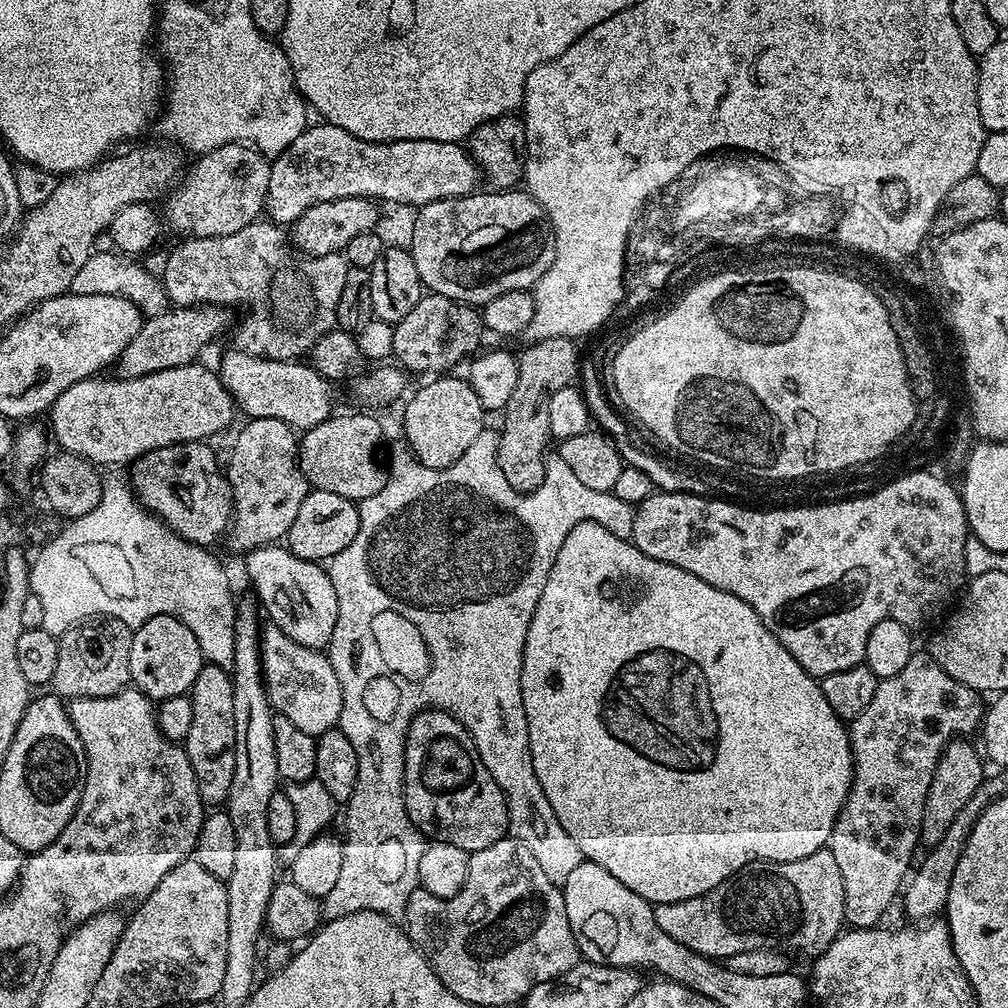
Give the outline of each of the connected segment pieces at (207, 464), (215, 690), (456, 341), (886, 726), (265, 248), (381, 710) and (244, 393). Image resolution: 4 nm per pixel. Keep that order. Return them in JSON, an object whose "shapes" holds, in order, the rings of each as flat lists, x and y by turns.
{"shapes":[[[191,440,185,444,162,446,139,456,130,468,130,484,137,501,182,538,205,546,212,546,219,536,221,539,232,522,232,487,210,445]],[[205,663,190,689,194,718,190,730,182,741,182,747,194,766,198,778,198,794,205,806,220,806,230,794,230,782,234,782,234,686,231,675,225,669]],[[424,294,421,295,418,306,414,306,414,310,410,310,402,322,394,325,392,356,395,363,409,373,444,374,455,369,452,367,463,356,471,357,481,347,480,332,482,333,480,313,473,305,461,304,460,301,445,296]],[[922,650,922,652,917,651,913,654,910,662,906,662,906,666,902,666,902,670,898,670,898,674,877,679,874,698,870,698,870,706,866,706,866,710,862,710,862,714,858,714,858,718,851,720,848,728,848,742,852,747,852,785,848,791,846,802,834,822,826,847,834,854,834,859,838,861,838,871,842,873,842,886,846,890,844,919,852,928,877,927,883,921,880,919,887,914,888,907,894,902,897,903,902,892,902,885,905,883,906,877,914,864,912,855,915,854,916,848,918,849,920,844,920,823,922,822,923,806,926,802,927,790,930,789,931,779,934,778,935,766,950,740,971,737,979,729,985,710,985,705,980,704,980,700,982,700,981,693,968,688,962,682,955,681,949,674,946,674,945,670,942,670,938,662,932,660,927,651]],[[264,218,250,226,242,226,235,234,218,238,185,239,168,256,162,283,167,299,175,307,190,308,198,304,249,306,253,296,260,296,260,284,268,280,268,268,280,260,280,252,290,246,281,225]],[[485,430,482,434,478,434,478,438,474,438,472,445,466,449,466,454,462,454,462,458,458,458,458,462,454,462,454,466,450,466,449,468,431,468,430,466,421,464,420,461,417,460,415,454,408,451,407,444,397,442,392,448,392,464,390,460,386,471,388,474,388,481,382,486,382,490,378,490,378,494,370,494,370,498,359,501,360,525,358,526,358,534,354,534,354,542,350,542,350,546,346,546,346,550,342,550,338,555,333,556,326,564,328,577,330,578,330,582,334,582,334,590,338,594,338,622,334,626,332,641,328,643,326,649,328,660,334,666,334,674,338,674,338,686,342,686,342,714,340,715,338,727,342,734,346,734,346,738,350,738,350,742,354,746,354,754,358,754,358,782,354,782,354,794,350,794,350,798,346,801,348,813,344,816,344,836,342,835,344,853,342,854,342,870,338,874,338,882,334,882,334,890,330,890,330,894,326,894,322,898,322,912,328,920,336,920,340,916,345,916,351,912,361,912,362,910,370,910,371,912,377,912,382,916,389,916,391,918,403,917,406,902,410,898,410,894,413,890,419,885,418,862,424,853,426,840,420,829,415,828,410,822,406,806,402,803,402,797,404,795,404,743,406,742,406,734,408,733,410,722,419,714,419,712,423,712,426,708,439,708,450,713,458,722,462,722,462,726,471,734,472,741,476,744,476,749,482,758,482,762,486,766,486,770,490,770,494,782,498,782,498,786,504,791,505,796,508,797,508,830,511,839,517,840,519,844,526,846,526,850,530,850,530,854,534,854,534,859,538,862,538,866,542,866,542,871,546,874,546,878,550,878,550,882,563,886,566,882,566,878,570,878,574,866,584,863,584,855,578,850,578,845,574,843,574,838,570,838,570,834,566,834,566,830,562,830,562,822,558,822,558,814,554,814,554,806,550,806,550,798,546,798,546,793,542,790,542,782,538,782,538,774,534,774,534,762,532,761,532,755,530,754,530,734,528,733,528,723,526,722,526,710,522,706,522,662,524,661,524,647,526,646,528,627,534,618,534,610,538,606,538,598,542,598,542,586,546,586,546,578,550,578,550,570,554,566,554,558,558,558,558,550,562,550,562,542,566,542,566,534,570,534,570,530,574,530,574,526,578,526,578,522,586,522,587,520,593,520,602,526,606,526,606,530,610,530,610,534,618,534,618,538,622,538,623,540,629,539,632,534,633,505,622,502,622,498,618,498,611,491,603,492,602,490,589,490,589,488,573,474,570,470,570,466,566,466,566,462,559,454,552,454,547,457,546,474,544,475,542,486,538,486,538,490,534,490,530,494,514,491,510,486,510,482,506,482,506,478,502,478,502,470,498,470,498,435,492,430]],[[243,350,228,352,220,360,218,375,232,395,233,405,245,412,245,417,278,418,297,433,303,434,333,415,333,381,327,380,311,363,295,360,271,360]]]}

